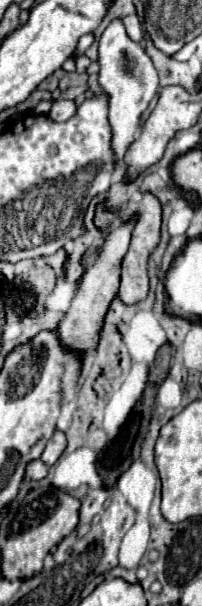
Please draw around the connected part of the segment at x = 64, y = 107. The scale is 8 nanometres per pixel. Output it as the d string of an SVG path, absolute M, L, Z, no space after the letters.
M56 100L48 112L48 116L56 122L66 122L76 114L76 104L72 100Z

